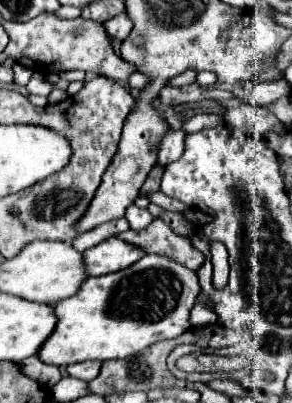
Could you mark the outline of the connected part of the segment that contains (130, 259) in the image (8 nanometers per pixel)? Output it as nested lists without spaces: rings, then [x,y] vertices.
[[[110,237],[100,245],[84,251],[84,263],[90,275],[108,275],[130,267],[144,255],[144,249],[138,249],[136,245],[130,245],[118,237]]]

